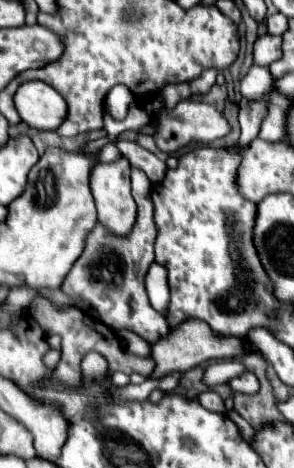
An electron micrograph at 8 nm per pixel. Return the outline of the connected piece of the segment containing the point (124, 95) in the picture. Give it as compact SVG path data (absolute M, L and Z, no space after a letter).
M116 84L116 86L108 92L108 100L106 100L110 114L112 114L114 118L124 120L126 110L128 110L132 98L134 98L134 96L132 96L132 92L128 90L128 86L124 86L124 84Z

